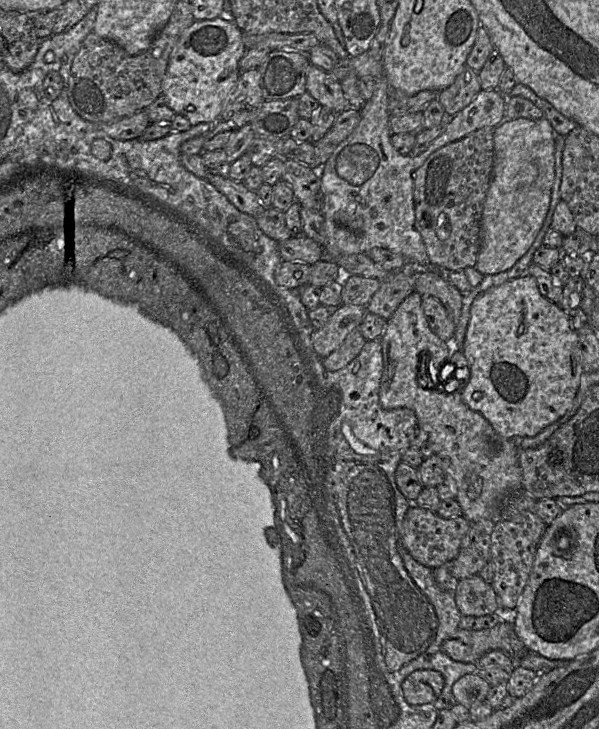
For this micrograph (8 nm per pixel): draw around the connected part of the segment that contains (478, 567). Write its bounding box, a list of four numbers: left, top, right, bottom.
[450,520,496,581]

